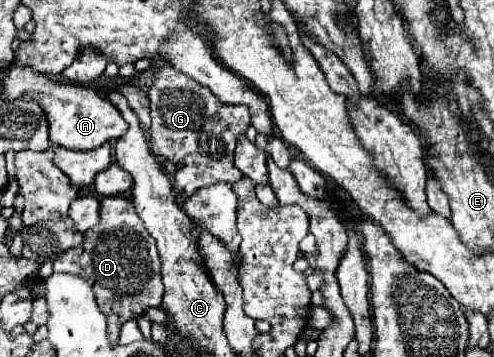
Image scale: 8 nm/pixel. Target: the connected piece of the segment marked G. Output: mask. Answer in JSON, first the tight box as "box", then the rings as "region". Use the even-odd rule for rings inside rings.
{"box":[148,64,250,196],"region":[[[168,64],[156,70],[154,84],[148,90],[150,98],[150,148],[156,156],[174,162],[174,190],[182,196],[192,196],[202,186],[218,182],[234,184],[242,172],[234,166],[234,148],[250,126],[250,110],[246,106],[220,104],[216,96],[192,78],[176,72]]]}

